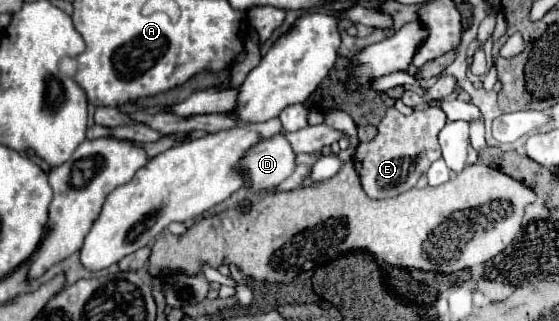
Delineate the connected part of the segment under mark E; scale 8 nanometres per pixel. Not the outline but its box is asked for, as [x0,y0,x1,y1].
[353,105,447,199]

